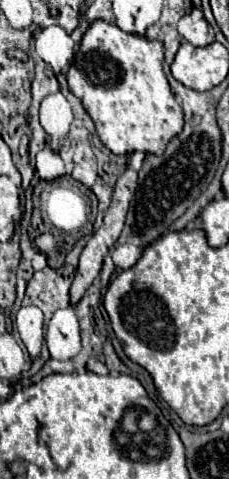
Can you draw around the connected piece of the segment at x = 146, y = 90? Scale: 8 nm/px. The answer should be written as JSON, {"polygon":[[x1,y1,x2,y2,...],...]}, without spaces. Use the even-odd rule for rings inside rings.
{"polygon":[[95,20,81,40,81,48,75,54,75,60,67,74,69,90,83,102,85,110,95,122,99,140,113,154,129,154,129,152,145,152,153,156,161,156,171,142,183,130,183,110,177,104,169,82,163,72,163,44,157,40,147,40,137,34,127,34,111,22]]}

